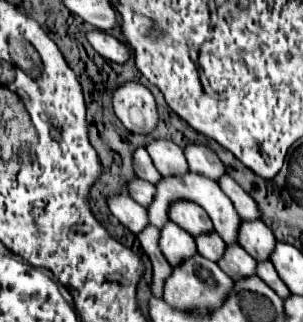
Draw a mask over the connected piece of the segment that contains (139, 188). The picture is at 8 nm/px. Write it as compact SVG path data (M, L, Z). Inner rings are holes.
M135 179L133 183L129 183L129 195L143 207L149 207L149 201L153 199L153 185L141 181L141 179Z

